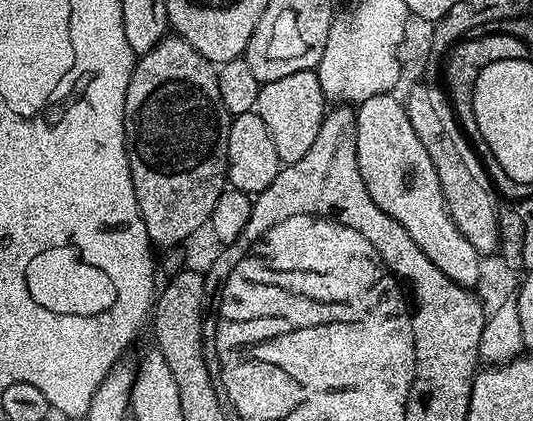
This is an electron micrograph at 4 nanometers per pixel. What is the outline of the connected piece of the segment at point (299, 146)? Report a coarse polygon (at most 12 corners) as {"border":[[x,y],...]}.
{"border":[[317,71],[261,85],[283,165],[308,154],[328,101]]}

